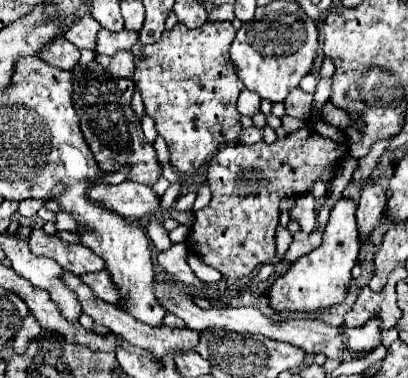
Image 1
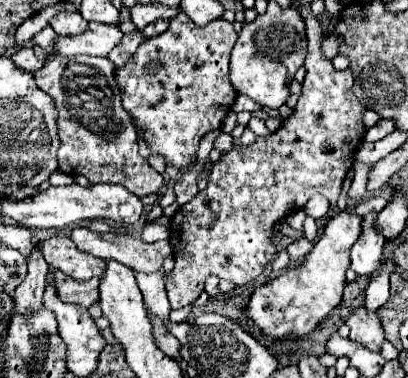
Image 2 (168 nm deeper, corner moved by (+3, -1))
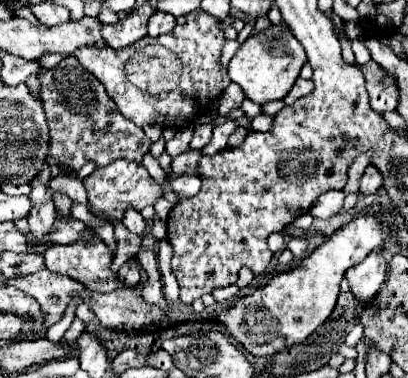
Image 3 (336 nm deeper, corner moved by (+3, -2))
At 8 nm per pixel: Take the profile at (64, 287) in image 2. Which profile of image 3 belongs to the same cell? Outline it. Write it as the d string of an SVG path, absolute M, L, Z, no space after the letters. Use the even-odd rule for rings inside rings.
M48 269L30 273L30 275L16 275L16 277L6 279L4 283L28 293L30 297L34 297L40 303L42 315L46 317L44 325L47 328L56 325L62 319L62 315L70 303L70 293L84 289L84 285L80 285L72 277L54 273Z

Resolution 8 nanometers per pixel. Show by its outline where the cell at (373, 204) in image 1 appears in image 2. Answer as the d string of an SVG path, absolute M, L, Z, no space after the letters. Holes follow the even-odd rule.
M368 212L362 218L362 234L358 242L352 246L352 270L358 276L372 276L380 270L382 256L384 256L384 242L386 238L378 232L376 224L378 212Z

